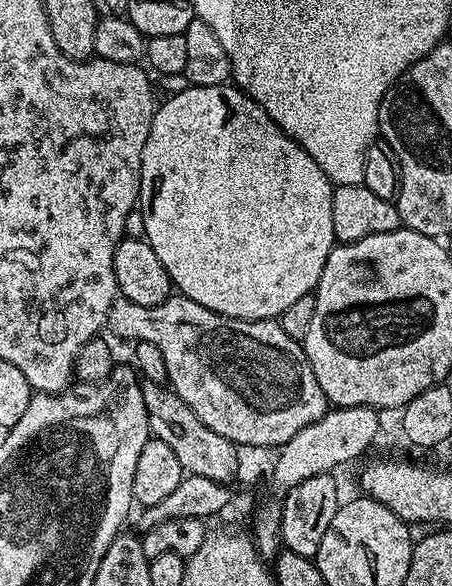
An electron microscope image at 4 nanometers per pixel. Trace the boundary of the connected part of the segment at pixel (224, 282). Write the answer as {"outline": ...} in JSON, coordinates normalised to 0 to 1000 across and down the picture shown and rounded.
{"outline":[[[507,140],[476,147],[409,147],[376,171],[358,177],[354,172],[334,201],[334,222],[325,229],[325,249],[316,249],[312,278],[308,382],[321,389],[321,408],[334,427],[343,427],[352,447],[361,447],[361,461],[369,461],[381,490],[398,503],[440,515],[440,522],[458,522],[458,529],[476,529],[511,543],[600,546],[622,541],[635,522],[646,522],[659,509],[670,509],[670,502],[692,498],[701,490],[715,454],[741,422],[741,384],[732,372],[739,319],[723,297],[706,290],[706,276],[697,276],[697,270],[688,270],[688,263],[679,263],[679,256],[670,256],[670,249],[642,235],[624,218],[608,215],[604,203],[544,157]]]}

